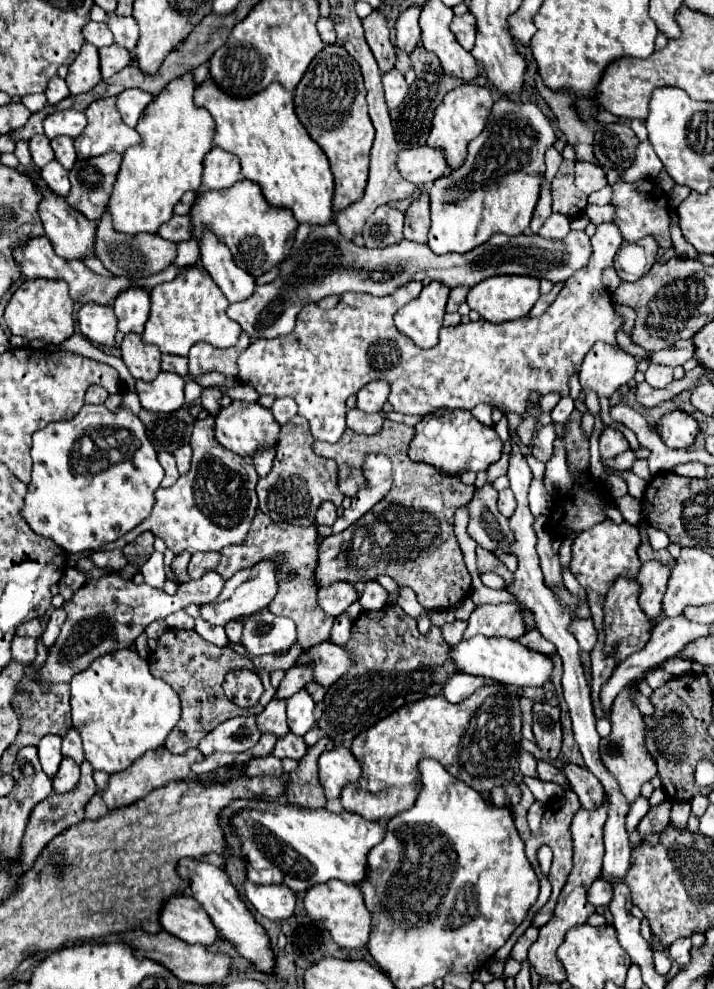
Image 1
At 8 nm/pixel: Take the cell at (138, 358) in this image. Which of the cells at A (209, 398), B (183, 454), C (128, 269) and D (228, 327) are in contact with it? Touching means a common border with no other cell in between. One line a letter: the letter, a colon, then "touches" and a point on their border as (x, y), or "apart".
A: apart
B: apart
C: apart
D: touches (151, 344)

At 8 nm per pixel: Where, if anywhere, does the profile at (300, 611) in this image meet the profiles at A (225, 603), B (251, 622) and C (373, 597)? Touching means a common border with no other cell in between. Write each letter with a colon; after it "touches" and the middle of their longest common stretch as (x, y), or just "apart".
A: touches (256, 564)
B: touches (288, 617)
C: apart

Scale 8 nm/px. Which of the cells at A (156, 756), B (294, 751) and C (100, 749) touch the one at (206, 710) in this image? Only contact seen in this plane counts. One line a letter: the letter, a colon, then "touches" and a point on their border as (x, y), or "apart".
A: touches (178, 753)
B: apart
C: touches (173, 690)

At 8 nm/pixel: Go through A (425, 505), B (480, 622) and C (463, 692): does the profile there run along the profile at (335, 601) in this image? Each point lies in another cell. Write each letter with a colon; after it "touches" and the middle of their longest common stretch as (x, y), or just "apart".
A: touches (336, 582)
B: apart
C: apart

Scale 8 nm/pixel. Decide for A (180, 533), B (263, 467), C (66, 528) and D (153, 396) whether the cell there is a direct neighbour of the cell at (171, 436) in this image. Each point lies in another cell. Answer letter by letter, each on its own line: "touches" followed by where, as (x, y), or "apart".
A: touches (191, 431)
B: apart
C: touches (146, 434)
D: touches (162, 412)

